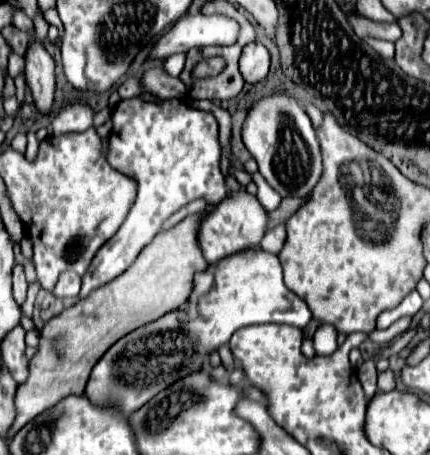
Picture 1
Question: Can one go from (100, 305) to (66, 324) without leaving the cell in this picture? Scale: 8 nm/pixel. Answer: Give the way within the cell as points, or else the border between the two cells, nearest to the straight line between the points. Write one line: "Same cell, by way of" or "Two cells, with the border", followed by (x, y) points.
Same cell, by way of (93, 325)

